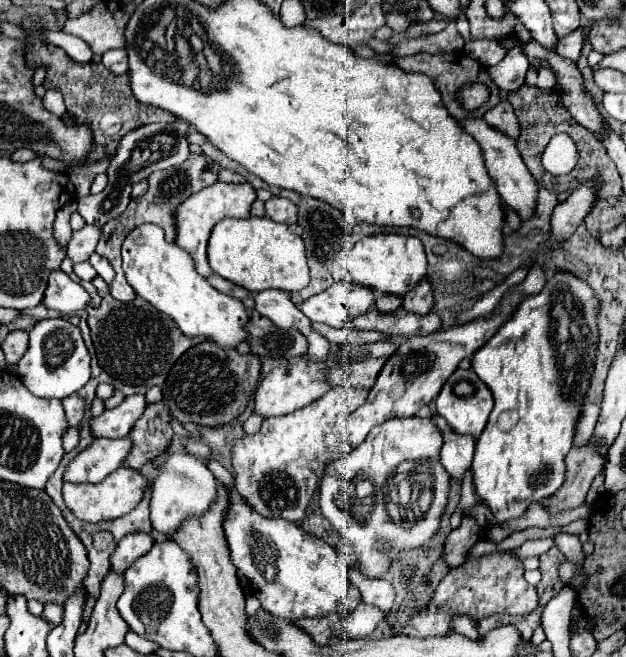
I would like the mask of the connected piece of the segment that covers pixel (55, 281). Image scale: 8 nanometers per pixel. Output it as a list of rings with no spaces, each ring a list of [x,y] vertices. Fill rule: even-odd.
[[[52,270],[48,278],[48,288],[44,292],[42,304],[46,308],[58,310],[60,314],[72,314],[84,310],[90,302],[90,294],[62,270]]]

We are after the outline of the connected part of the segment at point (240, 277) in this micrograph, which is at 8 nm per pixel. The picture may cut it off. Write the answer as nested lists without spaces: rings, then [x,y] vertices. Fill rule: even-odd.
[[[250,216],[242,220],[238,218],[220,220],[210,234],[208,262],[218,276],[254,294],[268,288],[294,292],[294,290],[302,290],[310,282],[302,238],[290,232],[288,226],[276,224],[266,216],[264,218]]]

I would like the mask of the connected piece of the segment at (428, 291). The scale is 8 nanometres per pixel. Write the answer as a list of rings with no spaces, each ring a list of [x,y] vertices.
[[[422,280],[414,290],[410,290],[404,298],[404,310],[426,316],[430,314],[432,306],[434,306],[434,296],[432,296],[432,288],[428,284],[428,280]]]

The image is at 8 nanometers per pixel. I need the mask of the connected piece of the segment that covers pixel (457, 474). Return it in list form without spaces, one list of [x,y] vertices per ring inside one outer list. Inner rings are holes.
[[[432,416],[432,420],[438,424],[442,436],[444,436],[444,446],[440,452],[440,462],[446,468],[448,476],[452,480],[462,482],[464,474],[470,470],[472,464],[472,454],[474,454],[474,438],[472,436],[456,436],[450,426],[438,416]]]

